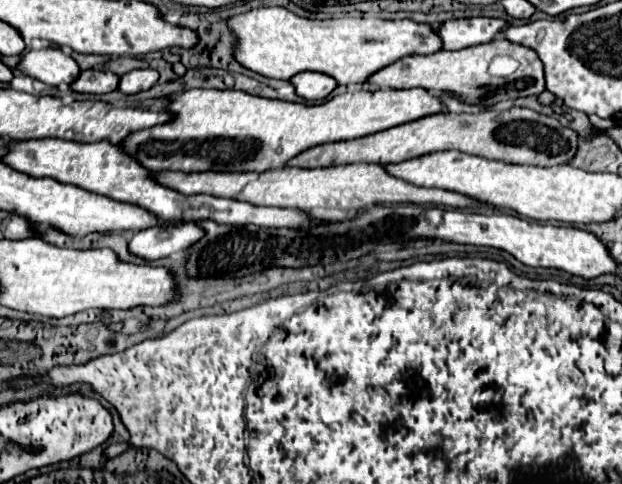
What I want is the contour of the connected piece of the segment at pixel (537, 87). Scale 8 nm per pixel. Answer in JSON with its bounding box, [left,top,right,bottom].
[366,37,546,107]

